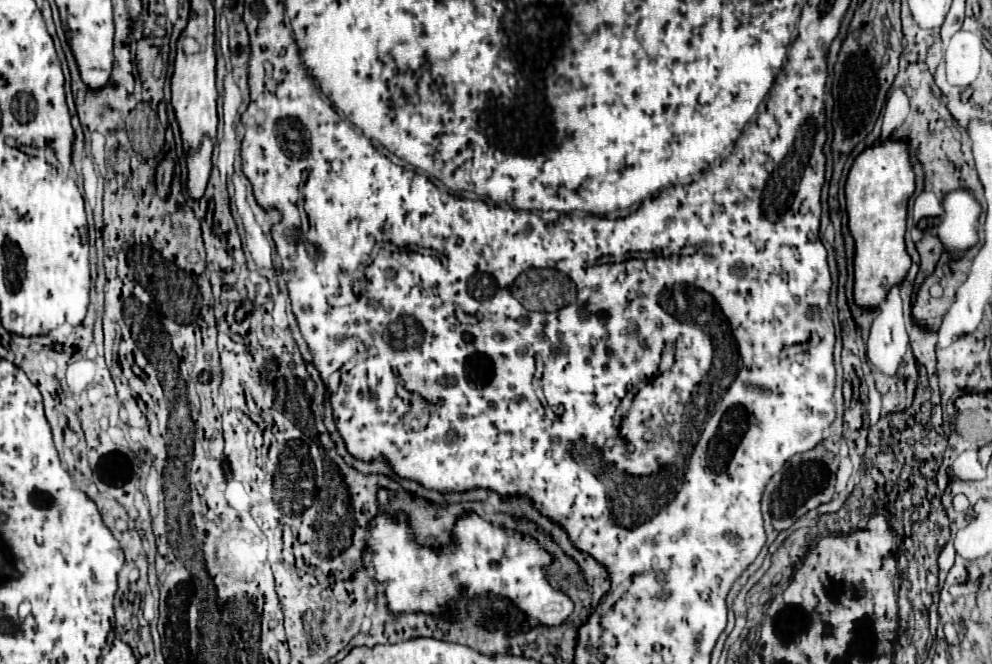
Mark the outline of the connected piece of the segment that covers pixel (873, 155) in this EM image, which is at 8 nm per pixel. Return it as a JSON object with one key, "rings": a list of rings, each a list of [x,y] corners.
{"rings":[[[880,141],[856,157],[846,179],[848,229],[854,239],[854,303],[876,309],[894,285],[900,285],[910,269],[904,247],[908,199],[914,193],[914,173],[908,145],[902,141]]]}

